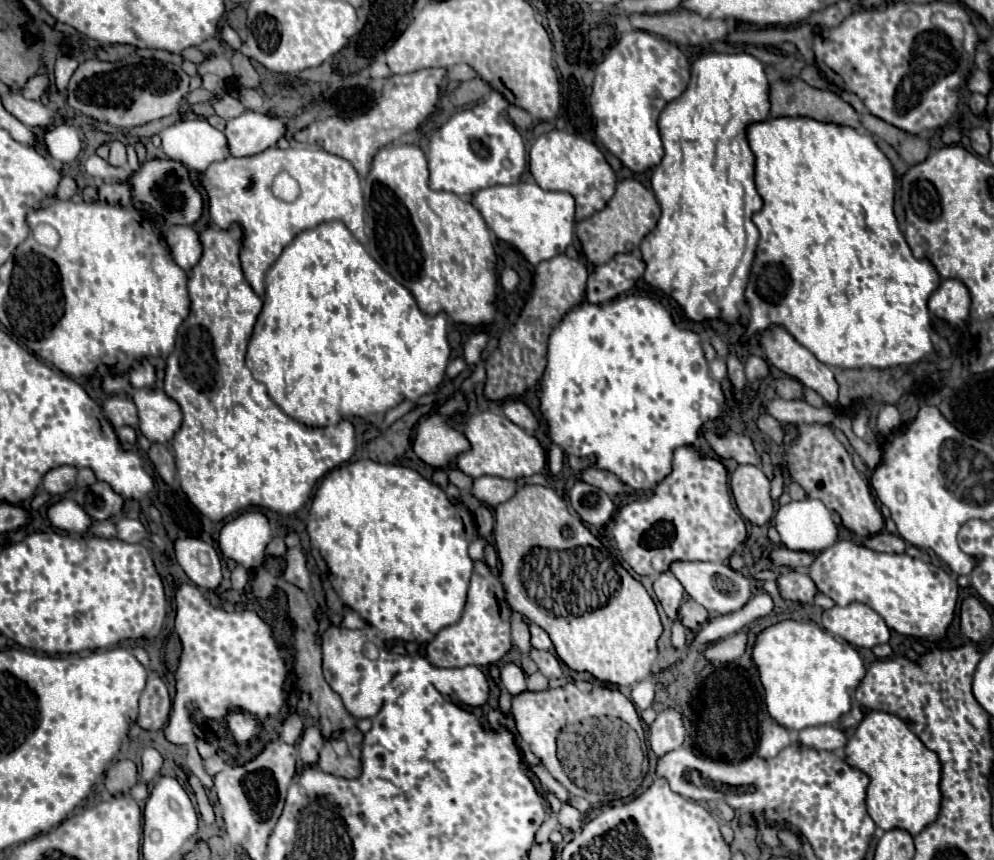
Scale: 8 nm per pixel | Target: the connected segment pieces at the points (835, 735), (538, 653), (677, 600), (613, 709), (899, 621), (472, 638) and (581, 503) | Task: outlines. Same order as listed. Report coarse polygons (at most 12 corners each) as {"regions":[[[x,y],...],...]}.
{"regions":[[[839,726],[805,728],[797,742],[817,750],[841,752],[847,732]],[[531,648],[529,656],[549,678],[561,676],[561,666],[551,652]],[[671,572],[653,582],[655,596],[671,620],[683,600],[681,582]],[[575,684],[513,698],[515,726],[545,768],[573,794],[555,738],[593,716],[625,720],[643,736],[633,702],[619,690]],[[849,540],[809,576],[835,604],[867,604],[891,630],[945,640],[957,576]],[[475,562],[461,620],[425,648],[437,668],[491,666],[511,650],[501,580]],[[581,480],[571,488],[571,508],[597,528],[615,504],[603,490]]]}

